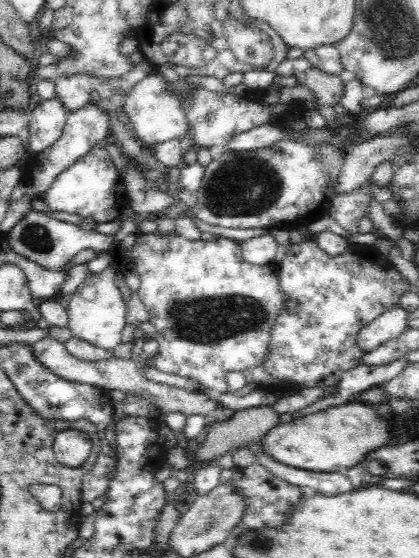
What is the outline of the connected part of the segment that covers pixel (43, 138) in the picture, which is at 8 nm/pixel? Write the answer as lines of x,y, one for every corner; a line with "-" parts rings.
56,97
51,100
40,100
31,112
29,127
25,137
29,141
29,151
38,153
51,146
63,132
69,116

